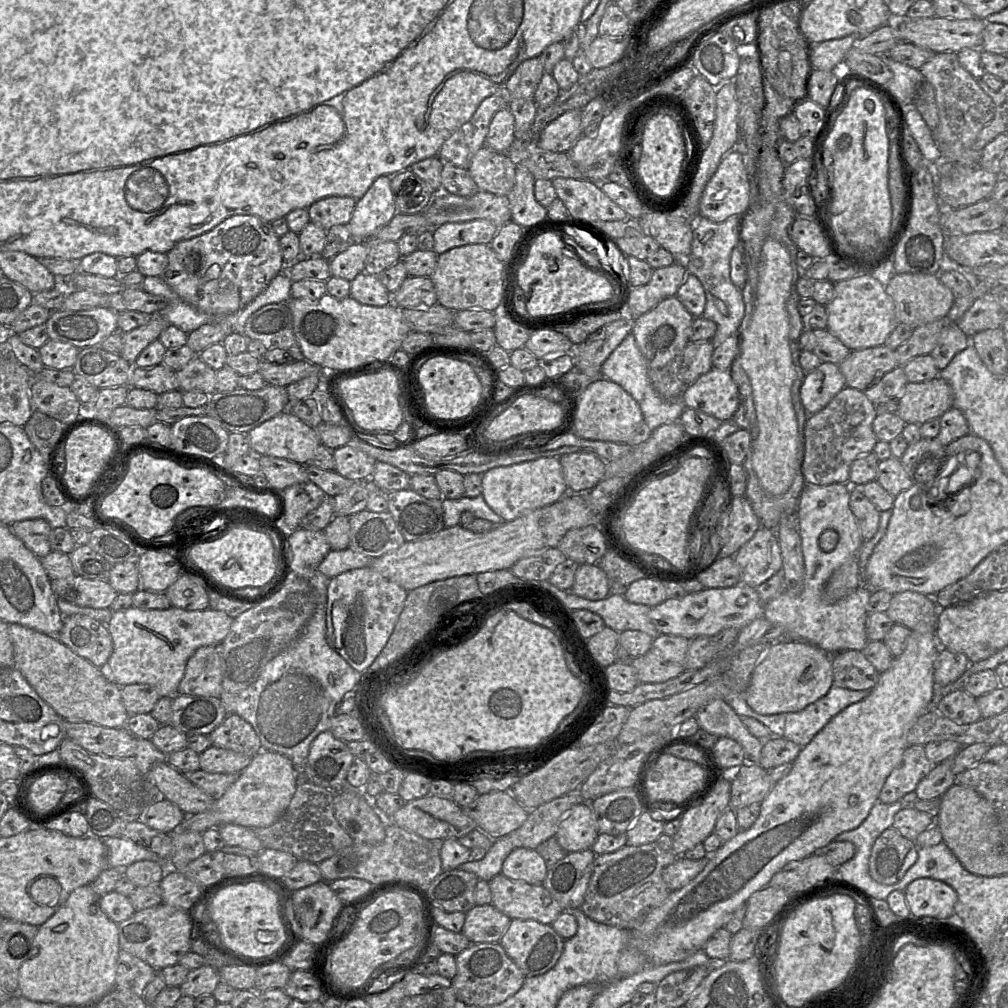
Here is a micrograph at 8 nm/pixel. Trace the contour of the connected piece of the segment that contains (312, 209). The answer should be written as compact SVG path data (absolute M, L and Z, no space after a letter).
M330 196L313 203L307 210L310 222L325 230L335 225L348 224L357 200L352 197Z

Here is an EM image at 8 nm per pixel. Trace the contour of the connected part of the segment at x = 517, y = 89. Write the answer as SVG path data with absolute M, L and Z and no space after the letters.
M539 57L523 61L505 84L512 99L534 99L535 91L543 73L543 65Z

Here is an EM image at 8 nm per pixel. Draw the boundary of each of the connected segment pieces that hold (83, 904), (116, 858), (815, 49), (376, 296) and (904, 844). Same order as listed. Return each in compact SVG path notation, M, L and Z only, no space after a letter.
M90 885L76 888L66 902L41 926L32 943L32 956L19 969L18 994L41 1003L62 1006L89 1006L116 987L116 969L120 951L118 924L104 913L100 906L101 897Z
M125 837L100 838L108 849L110 867L126 868L140 860L161 860L159 856Z
M849 35L813 44L811 51L813 69L832 71L836 65L844 61L853 43L862 38L864 37Z
M366 272L358 274L351 281L350 297L370 306L381 307L392 303L392 294L381 283L378 276Z
M886 829L873 844L869 858L869 874L880 884L900 881L918 859L915 841L903 837L898 830Z

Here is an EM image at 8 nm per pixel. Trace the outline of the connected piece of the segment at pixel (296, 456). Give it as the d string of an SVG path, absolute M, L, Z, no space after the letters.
M289 411L263 422L247 433L251 452L298 464L308 464L320 446L315 428Z

